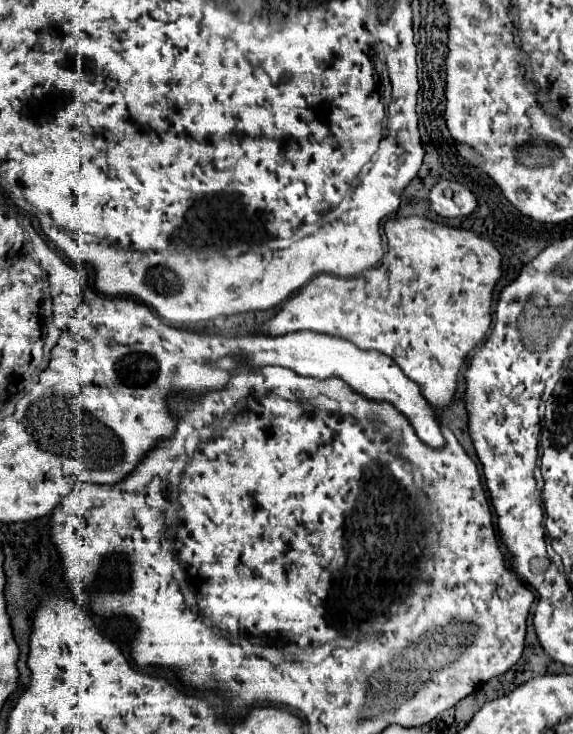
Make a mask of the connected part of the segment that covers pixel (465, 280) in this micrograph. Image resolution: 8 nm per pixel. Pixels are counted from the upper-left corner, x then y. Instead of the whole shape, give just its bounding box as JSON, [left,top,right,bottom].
[262,217,502,405]

